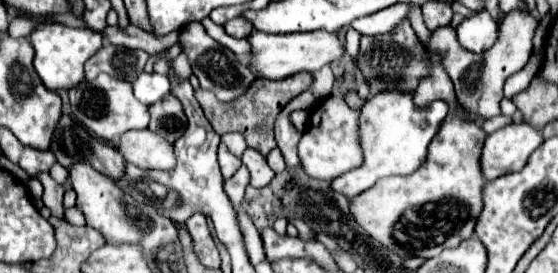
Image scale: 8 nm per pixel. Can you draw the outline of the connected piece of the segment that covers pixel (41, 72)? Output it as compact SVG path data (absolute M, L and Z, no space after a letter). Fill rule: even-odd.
M52 23L32 31L32 47L34 47L34 69L46 89L72 89L80 81L84 81L84 63L102 47L102 35L90 29L74 29L68 25Z

